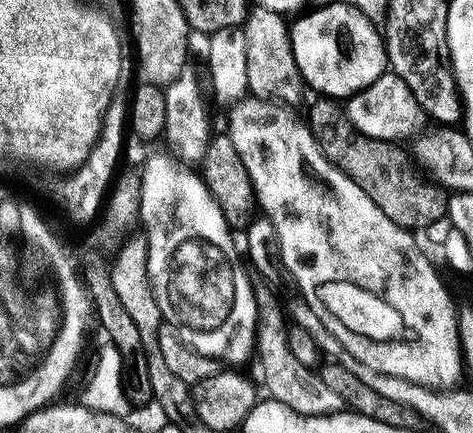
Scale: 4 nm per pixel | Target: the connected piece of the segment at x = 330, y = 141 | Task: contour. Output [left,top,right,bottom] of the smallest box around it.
[310,99,447,231]

